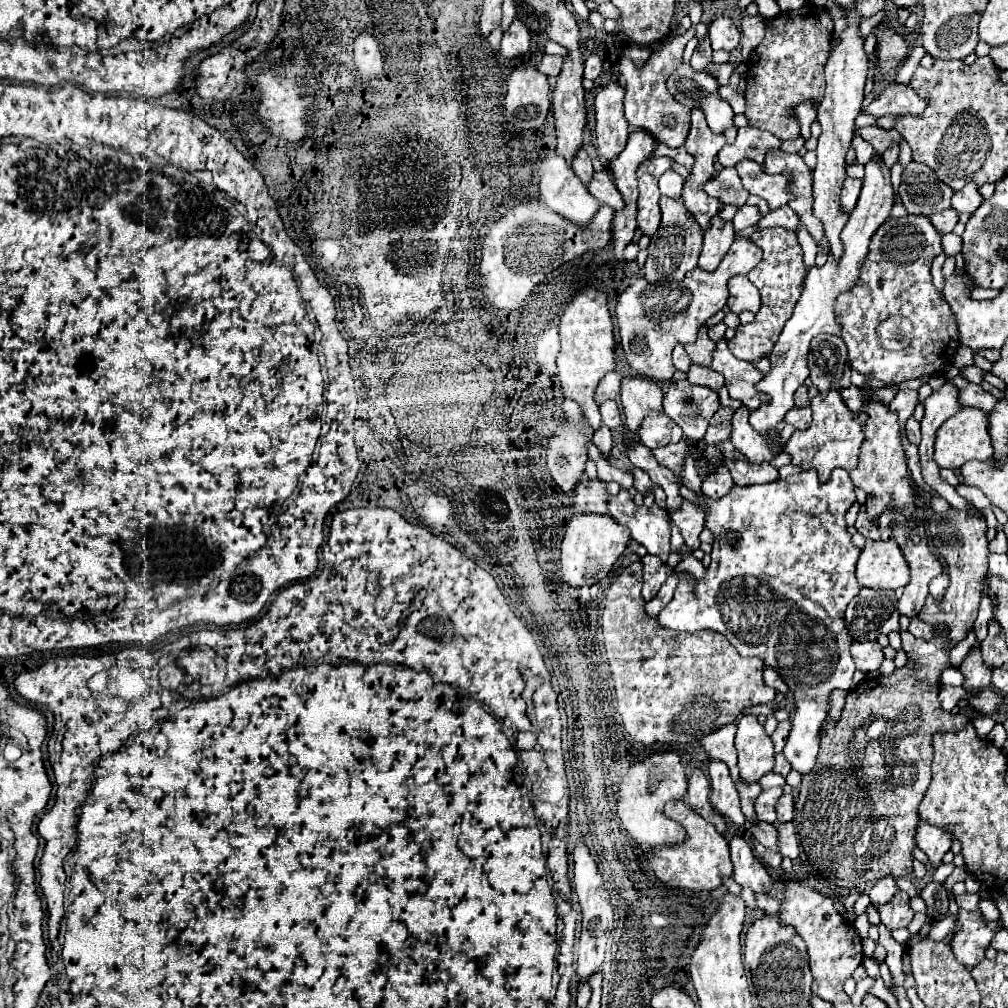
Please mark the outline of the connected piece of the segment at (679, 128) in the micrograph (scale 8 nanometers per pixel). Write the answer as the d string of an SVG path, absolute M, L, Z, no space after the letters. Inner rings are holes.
M695 28L687 30L683 36L673 38L663 48L655 50L651 58L637 68L629 58L621 58L619 74L625 86L625 118L633 128L641 128L649 132L659 144L667 144L671 148L679 148L685 144L689 126L691 126L691 108L679 104L665 88L667 74L671 74L683 62L685 44L695 36Z

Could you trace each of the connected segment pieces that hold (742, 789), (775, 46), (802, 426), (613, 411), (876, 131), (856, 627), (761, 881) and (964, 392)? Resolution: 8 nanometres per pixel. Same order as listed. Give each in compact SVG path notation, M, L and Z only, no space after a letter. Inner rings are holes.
M739 780L739 782L735 782L735 788L737 788L739 798L741 798L741 810L743 810L743 814L745 814L745 816L749 816L749 818L755 818L753 800L755 800L755 796L761 792L759 782L747 782L747 780Z
M813 4L785 12L783 16L777 16L775 20L767 22L767 34L753 50L745 74L745 116L749 126L767 130L781 140L795 140L801 136L795 106L805 100L813 100L817 102L815 108L819 108L825 90L823 66L831 54L831 38L833 20L829 12ZM787 110L791 110L791 114L787 114Z
M805 406L805 408L791 408L787 412L785 422L795 426L797 430L807 430L811 426L811 408L809 406Z
M609 400L601 406L601 416L603 416L603 424L607 428L617 428L621 426L621 414L619 414L619 408L617 408L617 402L615 400Z
M867 126L867 128L857 128L857 134L867 140L877 152L885 152L893 142L901 142L901 134L897 130L883 130L879 126Z
M861 588L857 598L847 606L845 622L851 640L875 640L881 634L899 632L899 612L895 610L895 592L877 592Z
M735 836L729 842L729 846L731 846L731 860L735 866L733 880L741 886L751 888L755 894L757 892L769 892L773 886L771 878L769 878L767 870L763 868L763 864L751 852L749 844L741 836Z
M967 384L965 388L959 390L959 404L961 406L971 406L979 408L983 412L991 412L995 406L995 400L989 392L985 392L979 384Z

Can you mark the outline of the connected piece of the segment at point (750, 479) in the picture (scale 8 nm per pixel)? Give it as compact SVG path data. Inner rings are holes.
M729 440L719 444L719 452L721 452L723 464L729 468L733 482L737 486L767 484L767 482L773 482L779 478L775 466L771 466L769 462L761 462L761 464L747 462L747 458L743 458L743 454L739 450L735 450L735 446Z

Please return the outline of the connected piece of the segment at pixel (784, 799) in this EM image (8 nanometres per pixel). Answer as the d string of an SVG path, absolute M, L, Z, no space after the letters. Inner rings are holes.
M783 794L779 802L775 804L775 812L777 812L779 822L791 822L793 820L793 796Z

